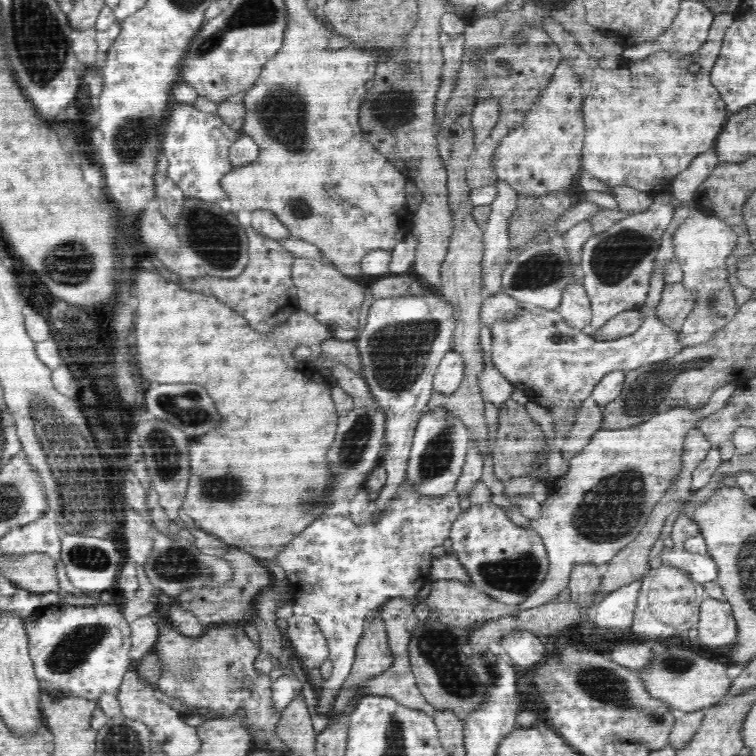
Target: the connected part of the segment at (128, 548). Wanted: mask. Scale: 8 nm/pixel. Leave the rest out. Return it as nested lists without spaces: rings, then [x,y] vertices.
[[[132,507],[124,512],[126,512],[126,522],[122,524],[126,542],[121,542],[121,545],[124,547],[127,561],[138,563],[144,568],[153,547],[150,524]]]

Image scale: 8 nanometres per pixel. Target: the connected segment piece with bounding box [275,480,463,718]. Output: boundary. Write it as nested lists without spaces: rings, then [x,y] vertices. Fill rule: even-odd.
[[[405,480],[398,487],[389,507],[377,523],[372,523],[370,520],[363,525],[356,525],[346,516],[328,513],[312,521],[278,552],[275,562],[286,573],[294,616],[312,617],[328,641],[332,674],[324,680],[317,694],[318,714],[326,718],[334,716],[335,698],[352,670],[356,658],[356,647],[365,629],[365,619],[368,615],[378,611],[391,598],[400,597],[414,602],[417,592],[430,580],[431,560],[434,559],[431,553],[432,548],[442,545],[444,540],[449,538],[455,518],[458,518],[463,511],[462,506],[463,502],[460,502],[455,488],[440,497],[430,497],[430,495],[414,491],[412,483]]]

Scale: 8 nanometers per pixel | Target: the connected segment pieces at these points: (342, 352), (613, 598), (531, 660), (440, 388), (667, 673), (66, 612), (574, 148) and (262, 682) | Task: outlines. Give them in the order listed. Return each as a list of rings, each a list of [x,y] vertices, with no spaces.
[[[330,337],[320,343],[322,347],[320,358],[311,360],[310,365],[316,366],[318,369],[326,367],[326,369],[332,370],[334,366],[342,364],[350,371],[354,371],[356,375],[364,376],[357,343],[354,340],[345,341]]]
[[[643,577],[610,591],[595,606],[595,624],[604,628],[631,628]]]
[[[530,631],[507,632],[500,643],[512,658],[513,664],[523,669],[535,669],[544,662],[549,649],[546,640]]]
[[[449,351],[440,362],[433,376],[433,390],[451,395],[458,390],[464,376],[464,362],[460,354]]]
[[[668,644],[666,650],[653,656],[649,665],[644,667],[639,674],[641,675],[645,689],[652,698],[657,698],[658,700],[665,702],[672,709],[682,710],[687,713],[706,707],[710,708],[721,702],[726,696],[726,693],[729,692],[729,686],[731,685],[731,679],[726,674],[726,667],[726,663],[718,663],[712,659],[702,658],[702,656],[698,656],[697,653],[694,654],[694,652],[688,650],[688,648]]]
[[[112,601],[95,605],[83,602],[78,606],[58,603],[34,611],[23,621],[28,635],[28,652],[42,692],[54,699],[75,696],[96,702],[104,693],[117,696],[121,682],[133,664],[129,657],[131,625],[125,619],[120,605]]]
[[[560,61],[547,85],[521,125],[502,139],[492,160],[496,177],[507,181],[520,195],[537,197],[565,191],[574,182],[574,176],[582,171],[585,135],[582,83],[572,65],[568,61]]]
[[[159,611],[152,613],[156,617],[159,637],[156,646],[153,648],[162,665],[162,672],[156,688],[165,692],[167,696],[176,698],[184,704],[184,710],[189,711],[192,708],[210,708],[216,714],[222,717],[234,716],[238,710],[244,710],[243,726],[249,726],[256,730],[257,735],[252,738],[255,749],[270,749],[266,744],[266,738],[274,736],[274,728],[280,720],[280,711],[274,709],[272,703],[272,683],[274,681],[272,674],[259,672],[254,669],[254,660],[260,653],[260,646],[256,645],[246,635],[242,624],[222,623],[206,625],[206,630],[199,637],[188,637],[174,629],[172,623]]]

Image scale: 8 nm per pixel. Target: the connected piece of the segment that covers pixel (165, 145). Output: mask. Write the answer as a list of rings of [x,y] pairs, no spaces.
[[[173,102],[170,106],[171,113],[166,118],[166,128],[161,137],[161,151],[168,159],[168,176],[183,190],[188,198],[198,198],[205,201],[217,202],[226,199],[226,191],[222,189],[220,180],[233,169],[229,159],[229,148],[239,137],[240,132],[230,128],[220,115],[206,113],[198,110],[192,104]]]

